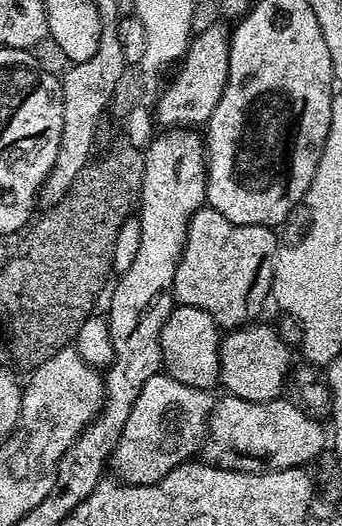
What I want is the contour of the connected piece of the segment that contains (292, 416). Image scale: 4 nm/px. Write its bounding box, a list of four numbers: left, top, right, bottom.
[206,396,324,472]

